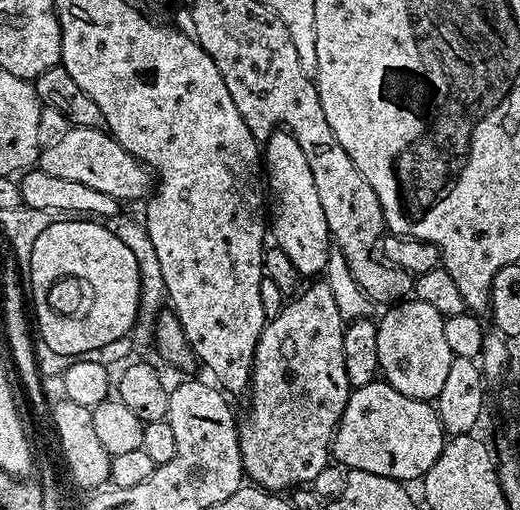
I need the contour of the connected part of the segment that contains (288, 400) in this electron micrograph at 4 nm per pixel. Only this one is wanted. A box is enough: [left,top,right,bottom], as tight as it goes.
[237,281,353,492]

